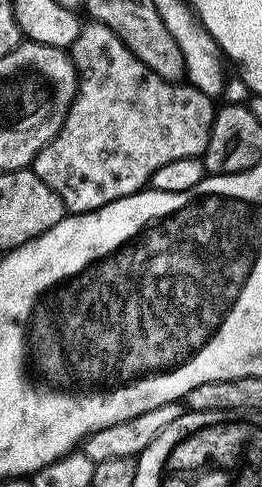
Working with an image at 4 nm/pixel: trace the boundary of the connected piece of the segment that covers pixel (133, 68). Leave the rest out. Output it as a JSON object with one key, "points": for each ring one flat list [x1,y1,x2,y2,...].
{"points":[[90,20,79,29,68,47,76,67,77,82,68,112,61,119,58,134,39,152,32,169,48,188,60,196,70,214,87,214,129,194,147,189,152,175,172,160,205,155,216,113,215,99,189,84,166,82,142,61,104,24]]}

